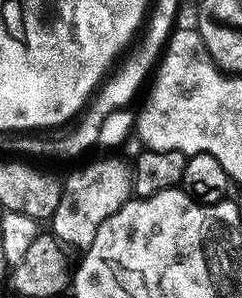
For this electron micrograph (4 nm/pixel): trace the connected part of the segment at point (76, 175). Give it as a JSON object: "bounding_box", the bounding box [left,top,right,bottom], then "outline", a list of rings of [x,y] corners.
{"bounding_box":[49,156,132,248],"outline":[[[115,156],[105,157],[109,158],[99,158],[96,162],[73,171],[68,178],[62,179],[61,200],[57,204],[57,212],[53,212],[53,216],[49,219],[51,226],[49,230],[64,247],[86,248],[89,244],[93,244],[97,228],[101,228],[101,224],[105,224],[105,220],[113,216],[113,212],[117,212],[124,204],[132,201],[132,167],[128,163],[126,166],[119,158],[111,158]]]}

